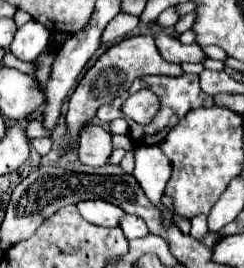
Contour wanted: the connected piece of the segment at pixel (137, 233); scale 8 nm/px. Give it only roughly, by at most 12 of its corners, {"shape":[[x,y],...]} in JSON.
{"shape":[[126,215],[120,221],[130,241],[148,235],[144,219]]}

